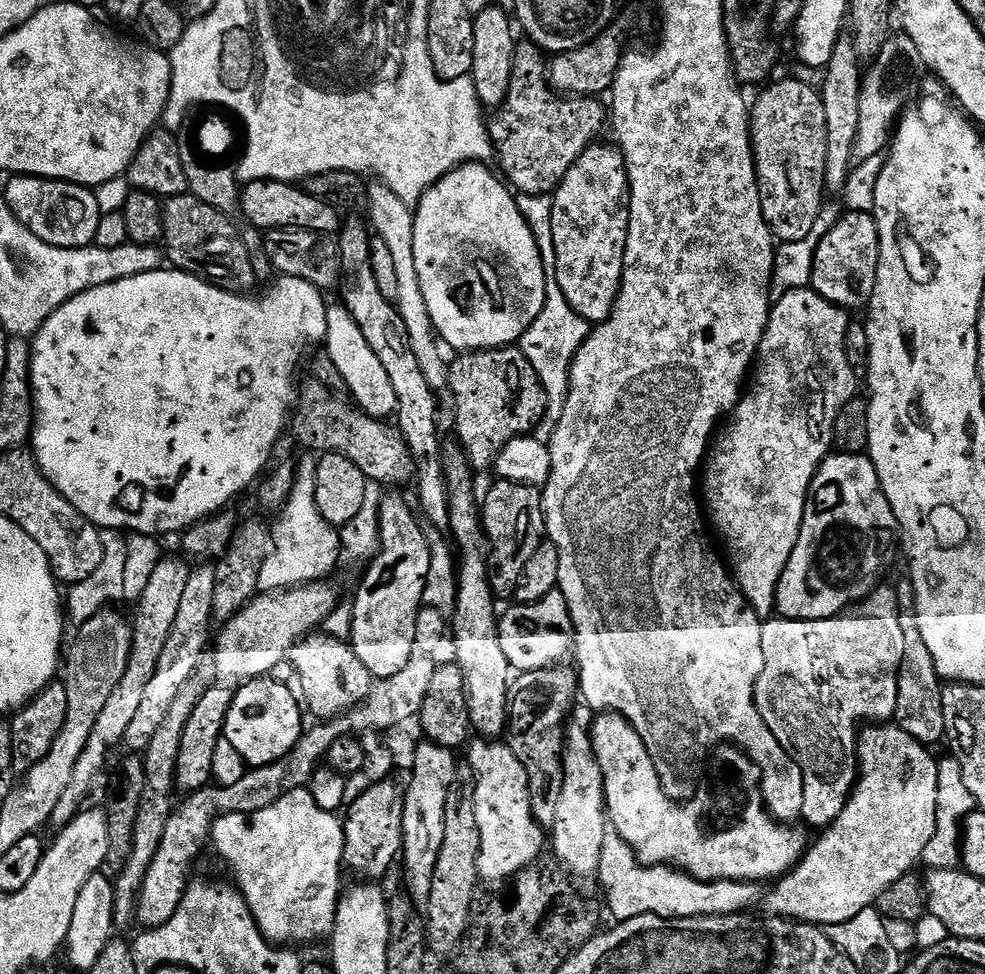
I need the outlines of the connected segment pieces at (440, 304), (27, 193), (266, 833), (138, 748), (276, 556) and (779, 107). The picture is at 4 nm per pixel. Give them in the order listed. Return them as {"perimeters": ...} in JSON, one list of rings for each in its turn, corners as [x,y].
{"perimeters":[[[[484,162],[460,165],[427,188],[414,208],[414,266],[418,266],[418,282],[422,282],[422,294],[437,337],[447,347],[449,344],[460,348],[456,350],[461,353],[515,345],[546,302],[546,274],[534,234],[526,218],[522,218],[513,189],[488,167]]],[[[17,176],[5,186],[2,198],[10,210],[42,242],[55,248],[87,248],[98,234],[98,222],[102,215],[95,191],[83,184],[71,184],[65,180],[45,180],[43,176]]],[[[299,788],[290,794],[286,794],[281,800],[274,802],[274,806],[266,806],[266,810],[250,813],[226,812],[217,816],[215,822],[212,823],[210,844],[213,849],[216,847],[217,854],[232,867],[232,872],[236,875],[235,887],[238,889],[239,895],[243,896],[244,901],[248,903],[248,909],[252,912],[252,917],[256,919],[256,925],[260,927],[260,933],[269,942],[277,946],[296,946],[292,944],[304,944],[307,940],[318,939],[319,936],[331,937],[332,927],[336,921],[336,908],[340,905],[342,895],[340,872],[342,873],[344,863],[344,826],[341,817],[337,813],[322,810],[322,806],[318,806],[318,802],[314,802],[314,798],[307,788]]],[[[193,567],[190,582],[186,582],[186,590],[178,614],[174,617],[174,627],[170,629],[170,638],[166,642],[166,647],[162,649],[162,658],[158,658],[158,670],[154,670],[154,678],[150,678],[150,683],[146,685],[144,695],[140,699],[139,709],[130,722],[130,730],[126,730],[124,735],[124,744],[129,753],[140,754],[150,746],[150,738],[154,738],[158,726],[162,726],[162,721],[174,703],[174,698],[178,698],[182,686],[193,681],[195,676],[192,675],[195,674],[196,667],[200,664],[200,655],[203,654],[207,642],[208,645],[210,642],[208,623],[213,623],[214,620],[212,611],[214,610],[215,585],[215,567]]],[[[304,454],[296,464],[296,481],[290,490],[290,498],[275,517],[276,524],[271,525],[272,553],[266,558],[266,566],[262,566],[262,574],[258,578],[260,592],[271,594],[273,592],[286,592],[289,588],[301,588],[303,584],[315,584],[329,579],[328,576],[339,565],[340,534],[333,528],[318,510],[316,501],[316,460],[311,455]]],[[[780,80],[777,84],[769,83],[764,93],[761,94],[760,97],[757,98],[756,104],[754,100],[754,107],[750,112],[750,127],[752,130],[752,152],[756,155],[756,177],[760,179],[760,194],[764,197],[764,217],[766,218],[766,222],[768,223],[768,228],[772,232],[773,237],[777,241],[780,242],[799,242],[800,239],[806,238],[806,234],[810,234],[810,229],[814,226],[814,221],[818,218],[818,214],[820,213],[821,208],[824,207],[826,203],[826,189],[824,187],[824,179],[826,178],[826,110],[822,106],[822,98],[820,97],[819,91],[815,87],[811,88],[808,84],[803,84],[800,80]]]]}

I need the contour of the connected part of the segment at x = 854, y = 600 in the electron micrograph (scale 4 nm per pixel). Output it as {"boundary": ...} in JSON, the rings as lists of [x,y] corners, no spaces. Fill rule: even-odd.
{"boundary":[[[855,452],[828,455],[812,479],[802,530],[798,534],[794,554],[790,554],[790,562],[786,562],[786,570],[776,587],[775,611],[786,620],[825,620],[865,600],[881,583],[880,575],[892,556],[896,536],[898,540],[896,515],[882,490],[878,470],[871,459]]]}

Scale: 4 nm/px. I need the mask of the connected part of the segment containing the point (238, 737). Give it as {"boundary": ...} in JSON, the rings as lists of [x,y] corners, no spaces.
{"boundary":[[[257,678],[241,683],[232,697],[230,714],[226,714],[223,739],[228,740],[238,754],[242,754],[248,768],[261,768],[288,755],[299,742],[305,727],[300,717],[302,704],[297,693],[272,679],[276,678]]]}

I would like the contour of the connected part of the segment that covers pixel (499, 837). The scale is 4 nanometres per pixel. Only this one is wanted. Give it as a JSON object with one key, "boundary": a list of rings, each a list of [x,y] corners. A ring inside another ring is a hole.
{"boundary":[[[476,738],[467,745],[466,762],[476,776],[474,814],[478,814],[480,853],[477,877],[488,884],[511,881],[524,869],[541,859],[540,851],[546,848],[546,832],[532,817],[530,786],[526,766],[518,762],[507,743]]]}

